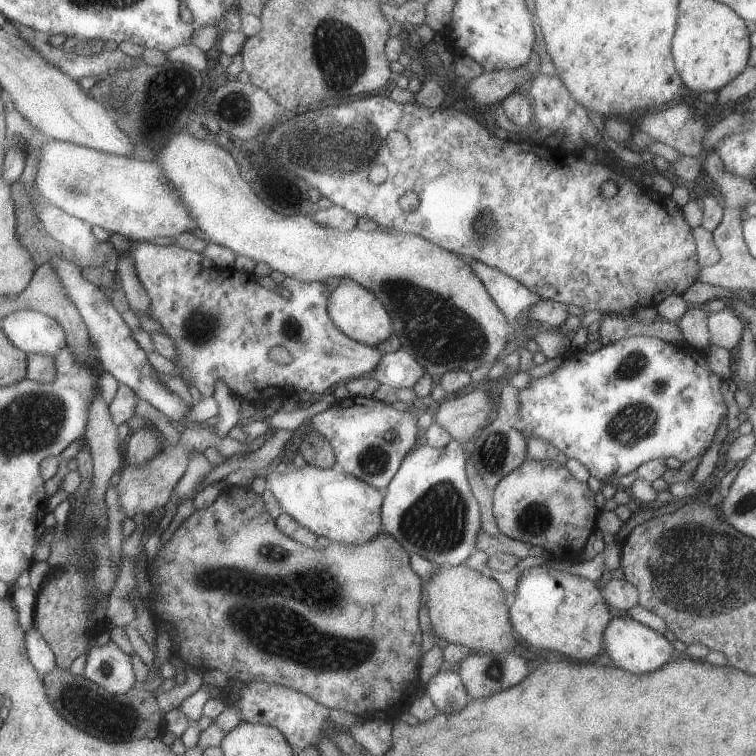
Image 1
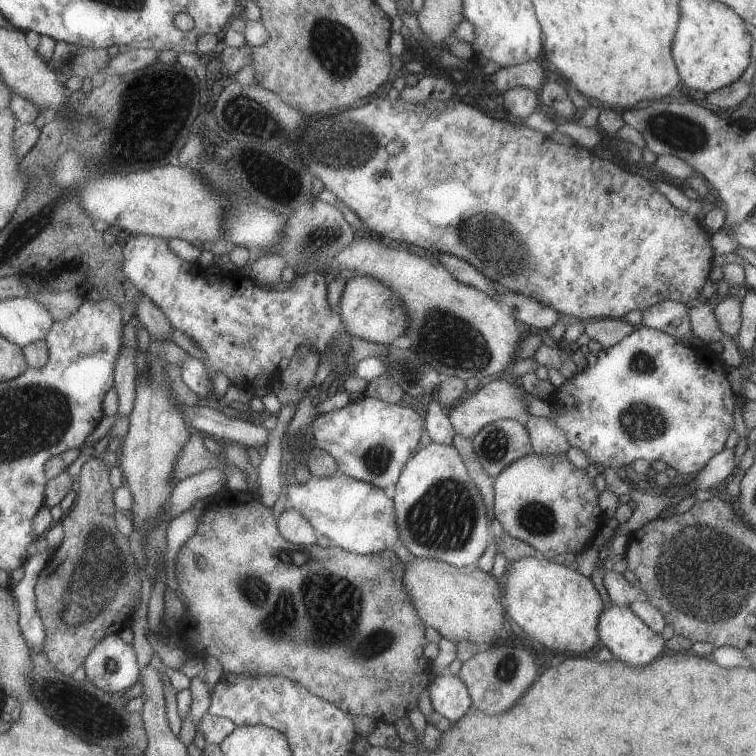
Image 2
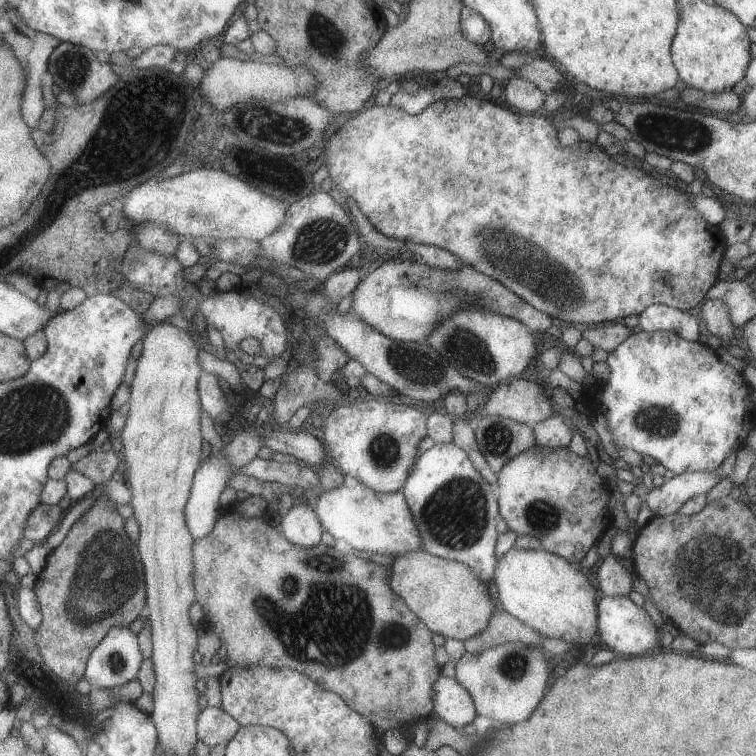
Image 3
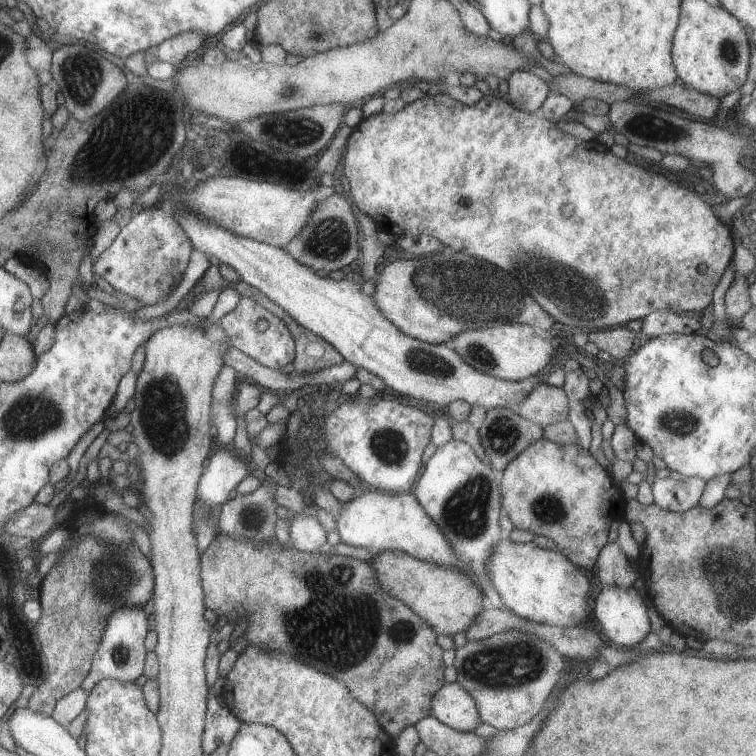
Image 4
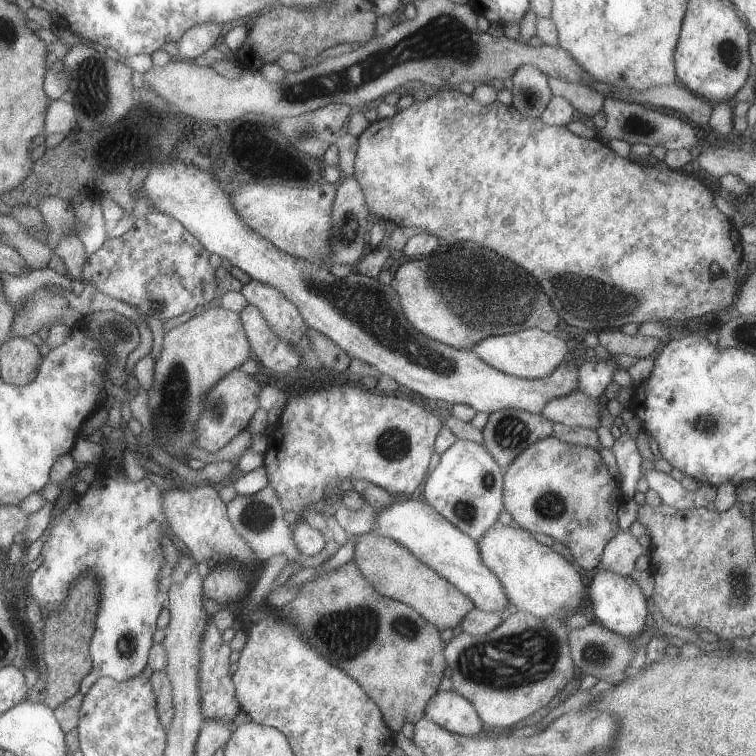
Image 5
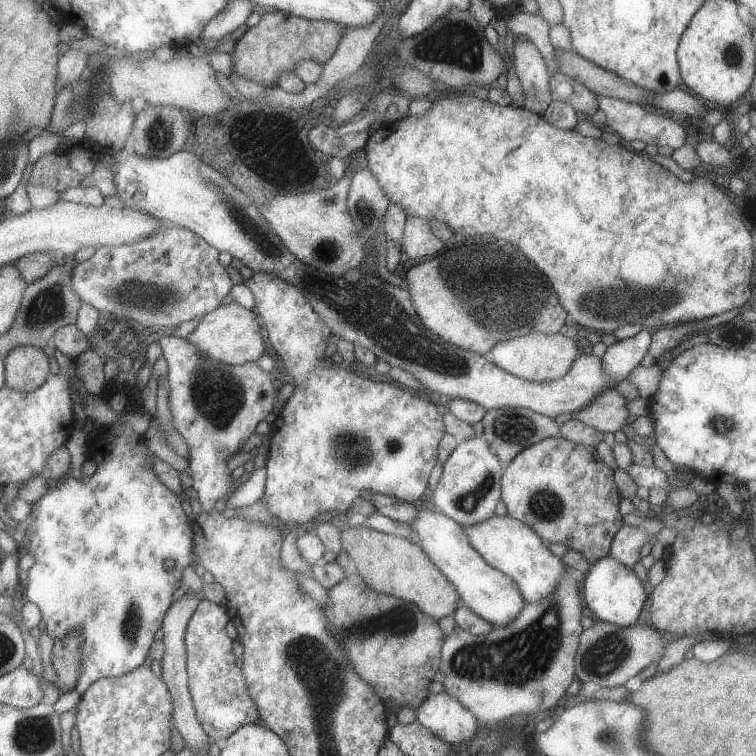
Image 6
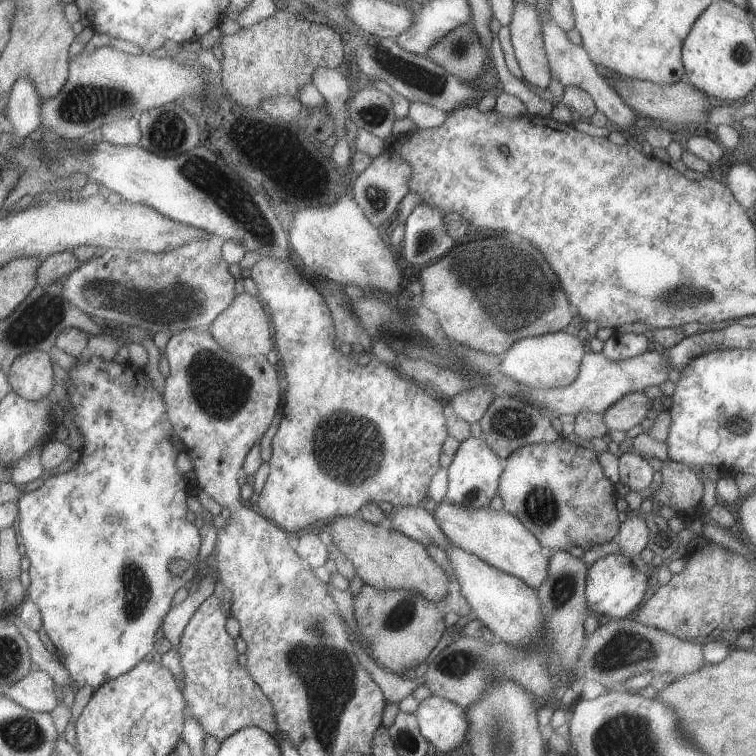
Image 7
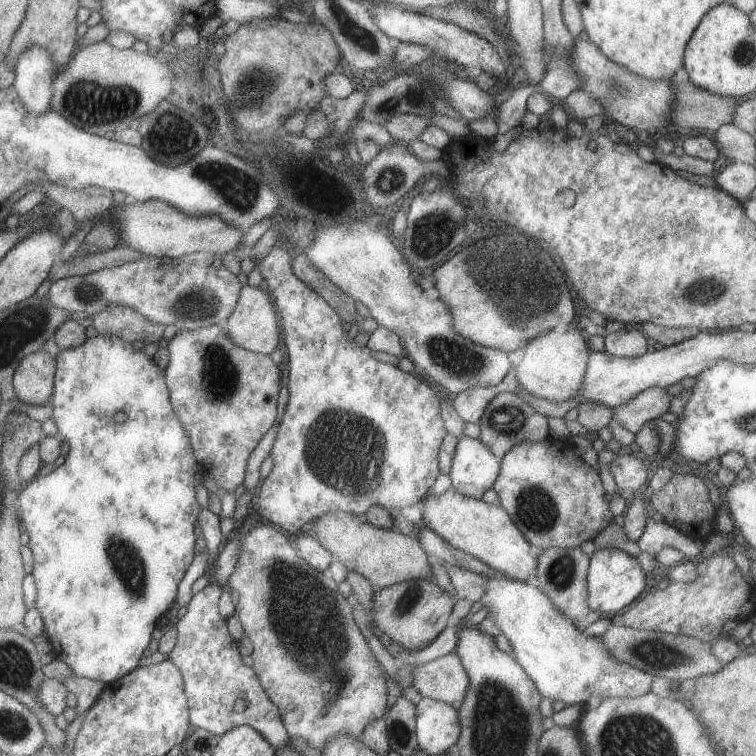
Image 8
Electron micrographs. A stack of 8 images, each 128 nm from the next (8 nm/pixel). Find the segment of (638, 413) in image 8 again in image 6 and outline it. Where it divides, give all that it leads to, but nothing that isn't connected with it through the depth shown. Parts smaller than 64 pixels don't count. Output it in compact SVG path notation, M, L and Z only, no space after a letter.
M614 388L605 389L597 395L584 409L572 415L557 415L554 418L556 424L562 425L567 419L579 419L583 424L596 428L602 433L615 432L626 424L627 400Z

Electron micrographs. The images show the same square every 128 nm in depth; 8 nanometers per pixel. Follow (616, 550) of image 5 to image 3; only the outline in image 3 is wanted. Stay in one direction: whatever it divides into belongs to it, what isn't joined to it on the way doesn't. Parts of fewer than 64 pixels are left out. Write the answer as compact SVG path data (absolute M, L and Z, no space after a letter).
M609 553L598 560L594 569L589 572L594 585L604 596L624 596L631 592L634 570L626 570L618 561L615 555Z

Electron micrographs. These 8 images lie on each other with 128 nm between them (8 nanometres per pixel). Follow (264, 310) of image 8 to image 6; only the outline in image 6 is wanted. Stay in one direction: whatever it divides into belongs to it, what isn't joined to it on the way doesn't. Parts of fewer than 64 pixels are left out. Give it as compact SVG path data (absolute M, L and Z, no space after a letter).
M237 301L219 305L201 317L195 330L186 339L206 357L226 365L242 365L256 361L265 350L269 349L262 328L256 320L256 314L243 308Z

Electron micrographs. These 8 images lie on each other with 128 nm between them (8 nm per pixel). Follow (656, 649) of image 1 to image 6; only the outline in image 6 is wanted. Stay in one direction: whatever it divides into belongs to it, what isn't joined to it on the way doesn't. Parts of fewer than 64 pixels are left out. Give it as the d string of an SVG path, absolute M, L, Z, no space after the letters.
M611 555L604 556L593 563L593 566L589 568L586 575L582 576L584 579L583 600L587 608L593 611L593 614L598 618L599 621L605 621L615 626L626 627L637 622L637 616L643 608L643 602L648 597L643 583L640 578L629 567L623 566L620 562L617 562Z

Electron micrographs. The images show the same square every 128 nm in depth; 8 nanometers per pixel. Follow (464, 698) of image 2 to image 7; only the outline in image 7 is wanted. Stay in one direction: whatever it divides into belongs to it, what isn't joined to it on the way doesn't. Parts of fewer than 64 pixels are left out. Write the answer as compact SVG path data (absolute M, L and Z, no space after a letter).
M430 695L413 712L422 737L444 754L465 743L468 722L465 711L456 704Z

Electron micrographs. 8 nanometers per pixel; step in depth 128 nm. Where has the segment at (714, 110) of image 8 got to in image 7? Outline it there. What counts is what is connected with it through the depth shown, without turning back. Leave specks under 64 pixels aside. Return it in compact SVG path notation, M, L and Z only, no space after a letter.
M616 76L610 79L608 85L623 99L623 102L631 110L641 117L649 117L653 120L662 120L670 124L693 124L693 122L707 122L708 109L716 103L709 99L705 93L697 90L691 83L685 84L677 81L671 84L655 84L639 79L627 79L623 76Z

